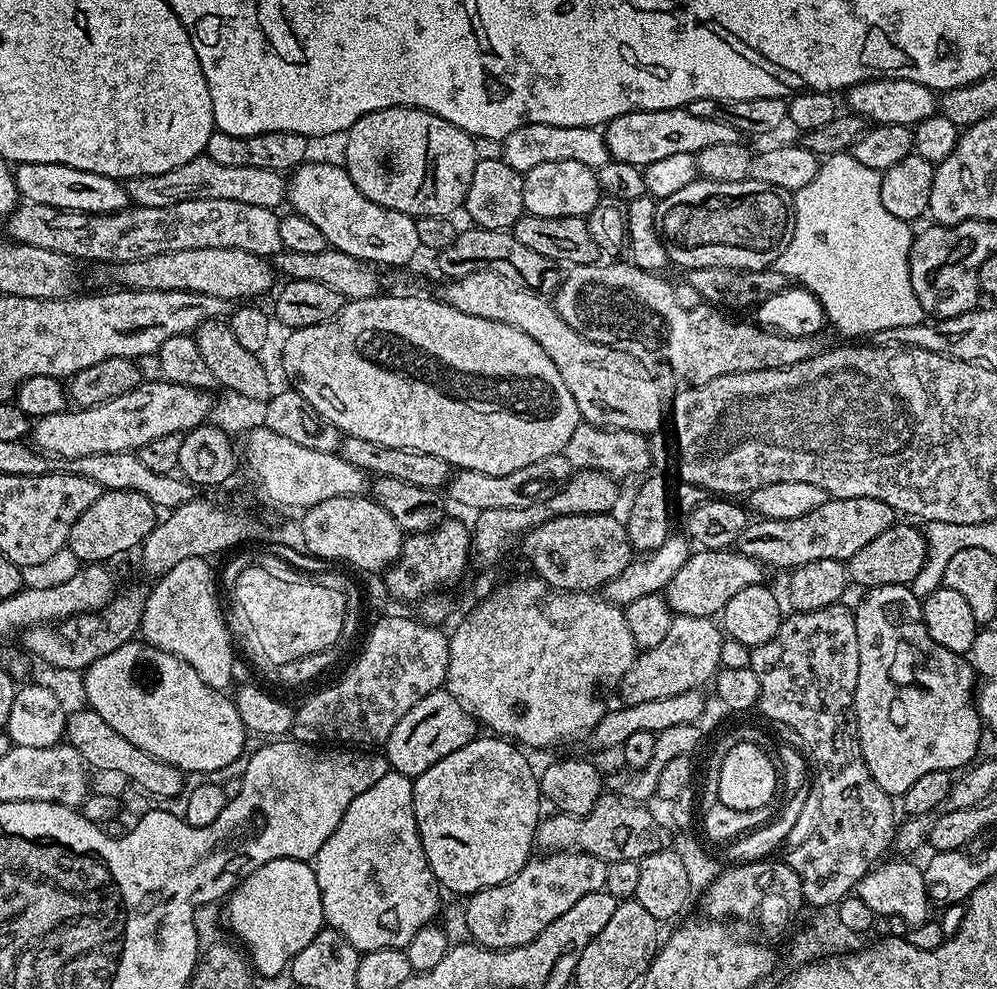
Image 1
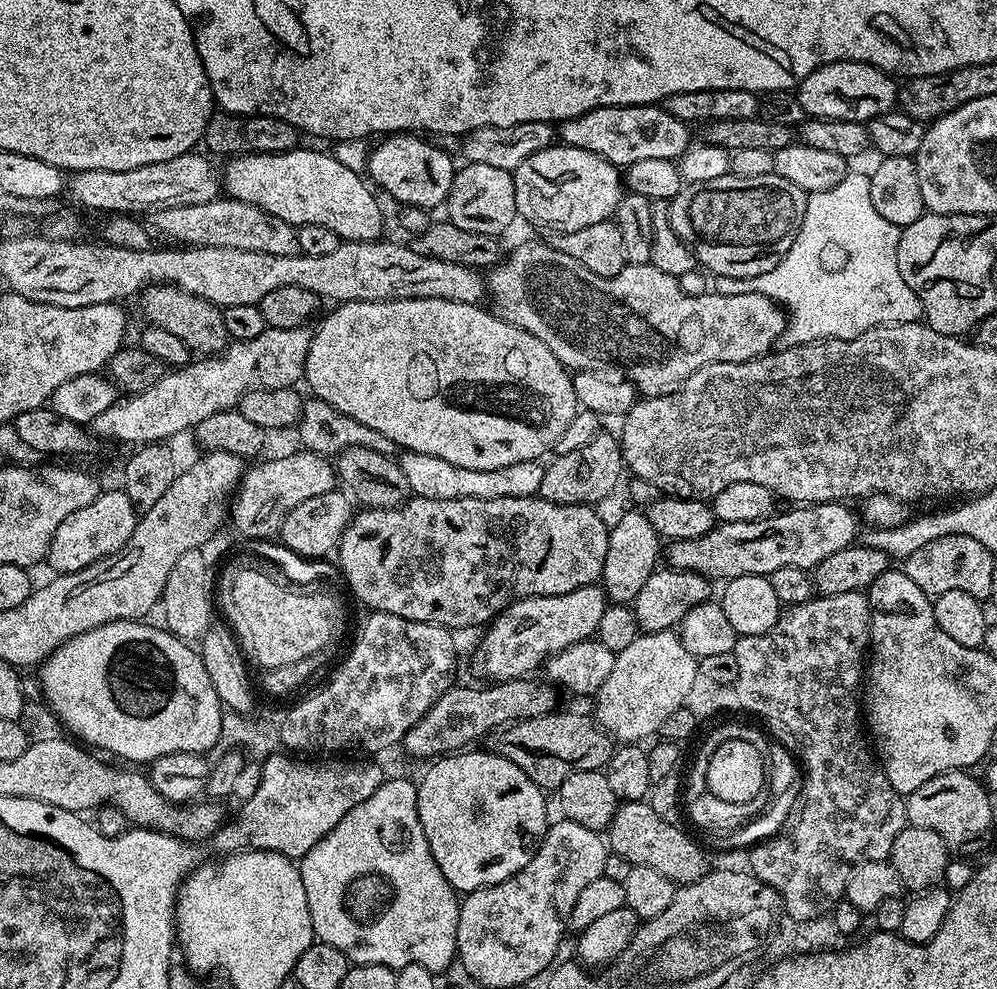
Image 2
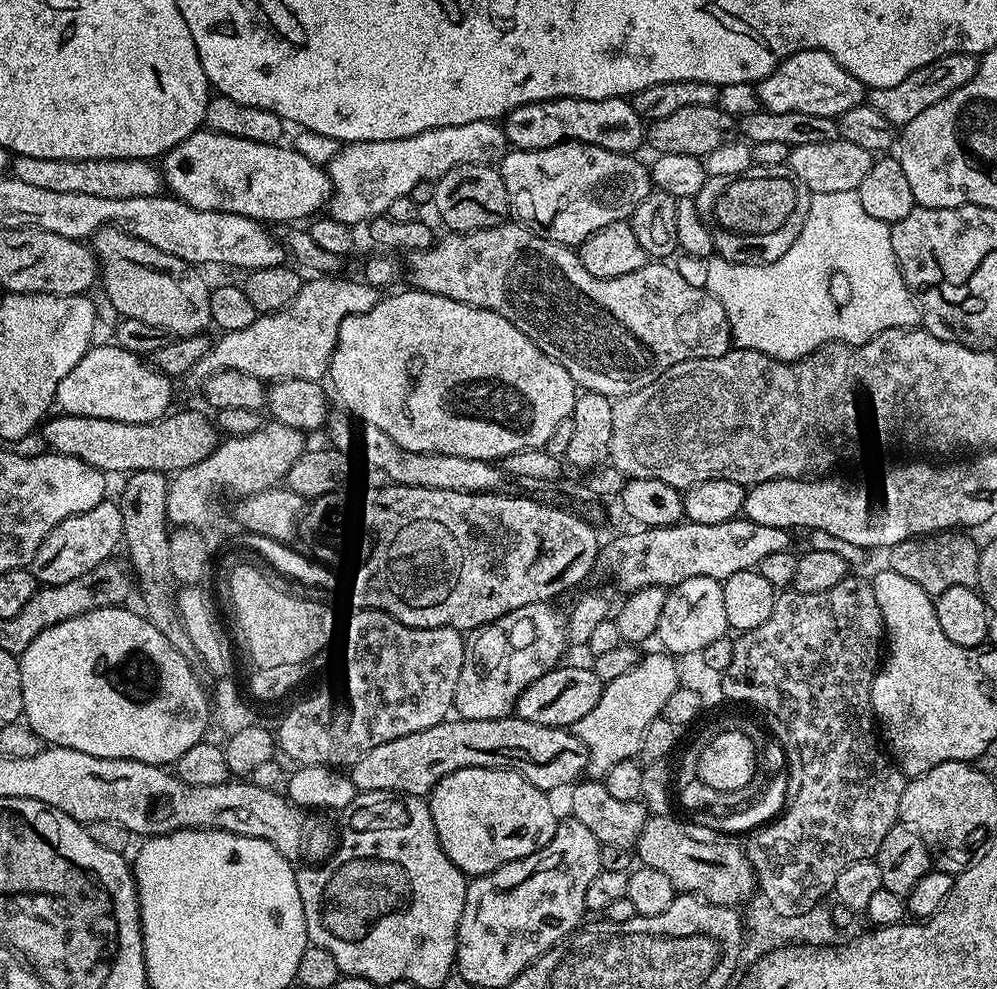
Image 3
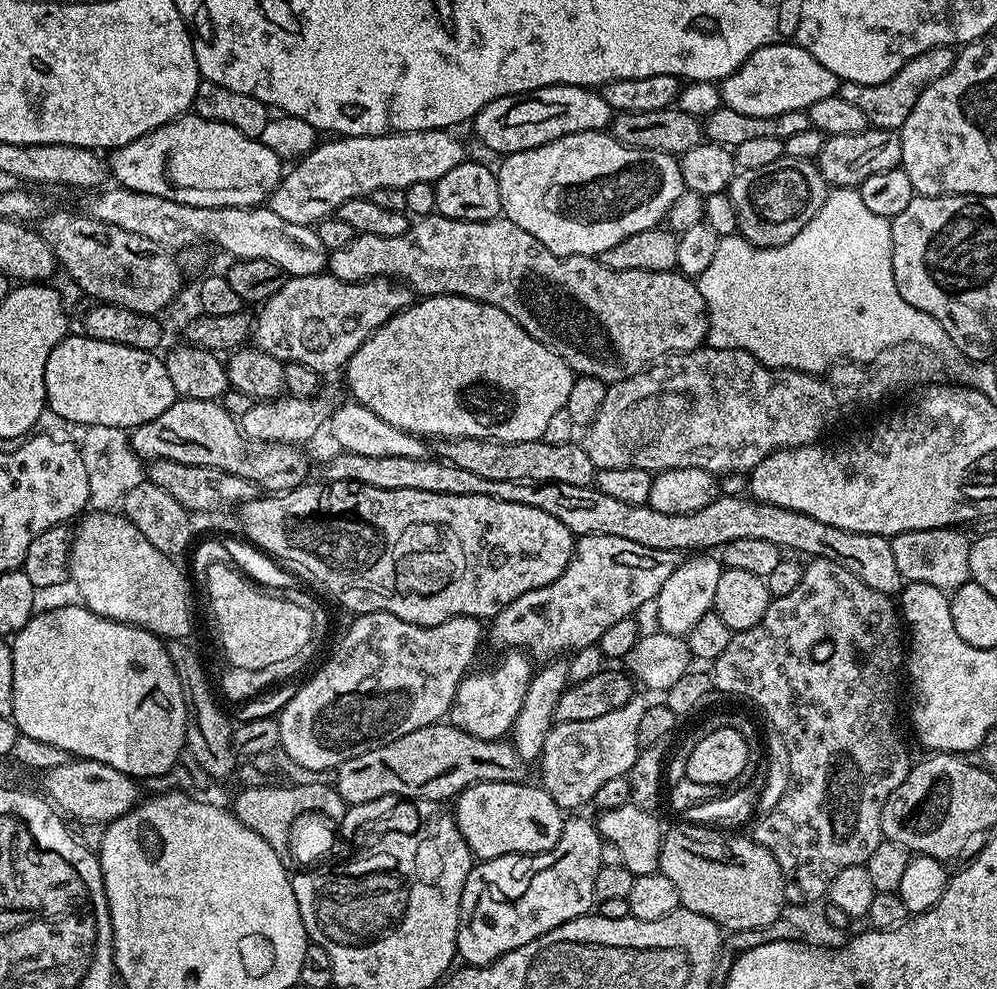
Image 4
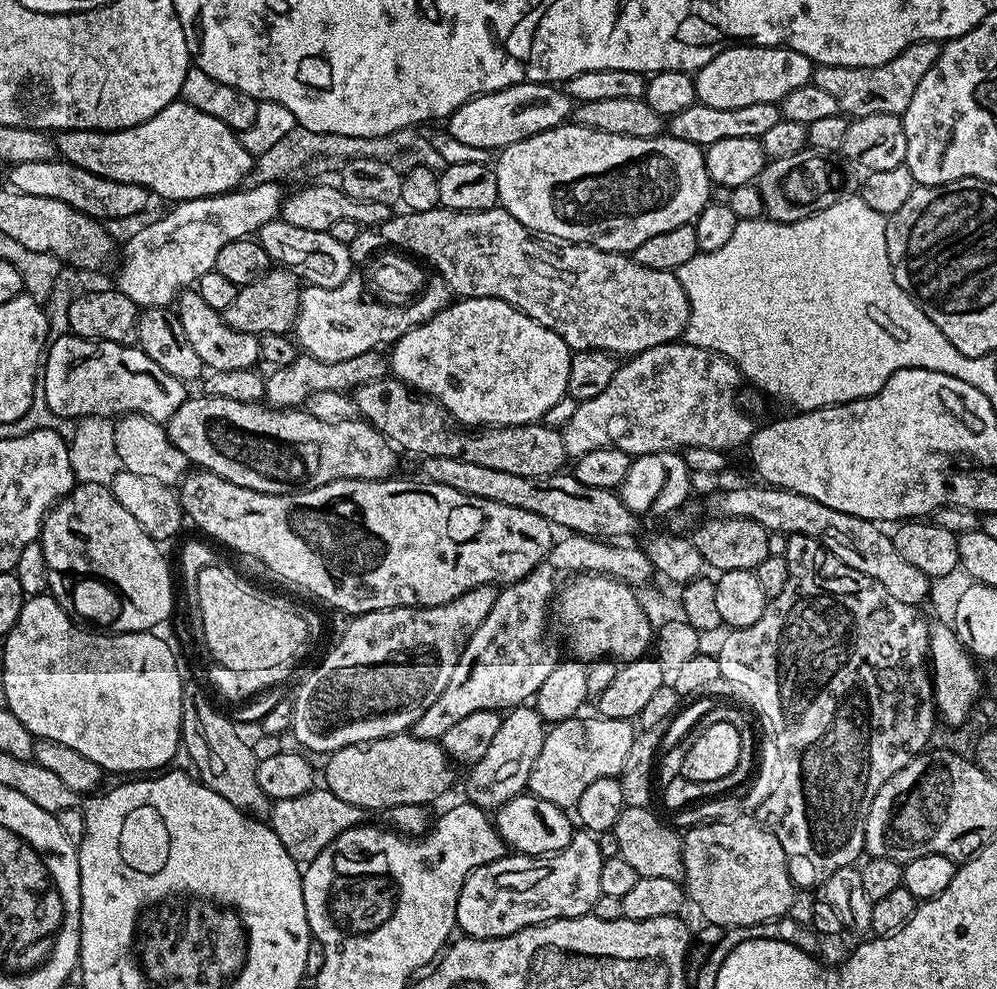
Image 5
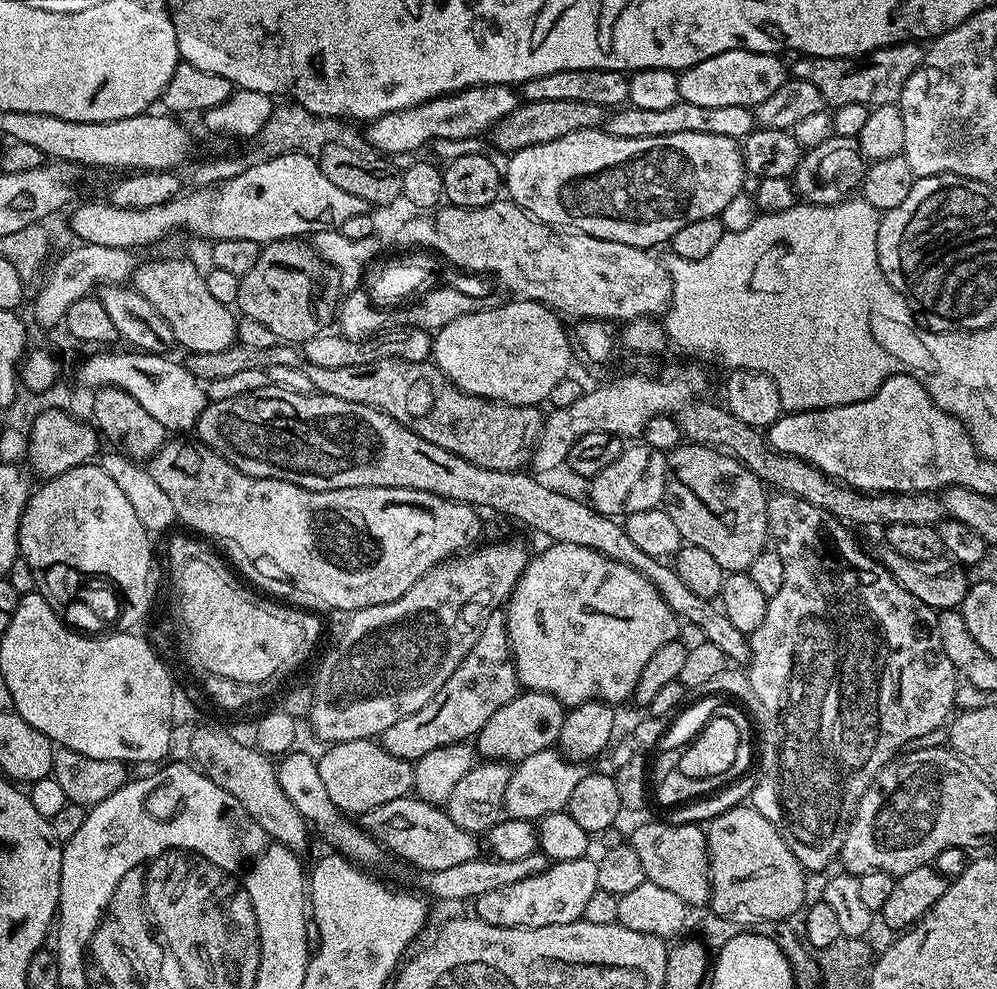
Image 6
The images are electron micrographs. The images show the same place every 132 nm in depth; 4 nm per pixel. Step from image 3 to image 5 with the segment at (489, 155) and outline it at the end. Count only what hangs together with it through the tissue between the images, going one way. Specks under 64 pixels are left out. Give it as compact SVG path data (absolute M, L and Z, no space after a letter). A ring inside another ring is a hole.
M279 183L266 184L266 185L256 185L253 188L247 186L241 186L236 189L235 192L223 192L217 196L207 196L206 198L194 198L193 200L182 200L171 205L172 208L168 213L165 214L161 220L152 220L149 222L145 228L140 228L128 241L124 244L124 265L120 268L120 273L116 276L116 282L114 282L115 287L119 289L124 295L128 295L130 301L134 302L140 310L145 308L168 308L169 306L175 305L177 303L178 297L181 292L191 289L198 283L202 278L202 274L213 271L215 269L216 263L218 262L218 254L222 251L225 246L230 242L235 240L245 239L249 234L259 233L262 226L266 226L271 222L271 220L277 219L280 216L280 206L286 195L285 189L280 189L281 185Z

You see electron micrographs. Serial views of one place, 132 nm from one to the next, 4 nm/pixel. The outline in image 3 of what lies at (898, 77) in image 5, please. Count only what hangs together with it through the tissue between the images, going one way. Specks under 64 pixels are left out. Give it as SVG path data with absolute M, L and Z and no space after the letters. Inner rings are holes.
M952 52L948 56L938 58L926 66L914 70L914 74L902 78L902 82L898 82L898 86L871 89L867 93L866 100L893 126L903 126L914 122L914 118L918 118L918 114L922 114L922 110L930 110L930 106L934 106L934 102L942 102L942 98L954 94L954 90L966 86L966 82L970 82L974 78L977 65L978 60L973 53Z

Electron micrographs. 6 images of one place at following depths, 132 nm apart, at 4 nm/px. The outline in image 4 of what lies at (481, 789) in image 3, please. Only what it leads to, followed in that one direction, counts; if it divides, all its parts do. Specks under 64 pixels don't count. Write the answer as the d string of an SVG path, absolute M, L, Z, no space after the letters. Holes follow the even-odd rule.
M480 782L455 797L456 825L477 861L493 860L515 852L549 852L564 833L565 813L542 786L529 782Z

